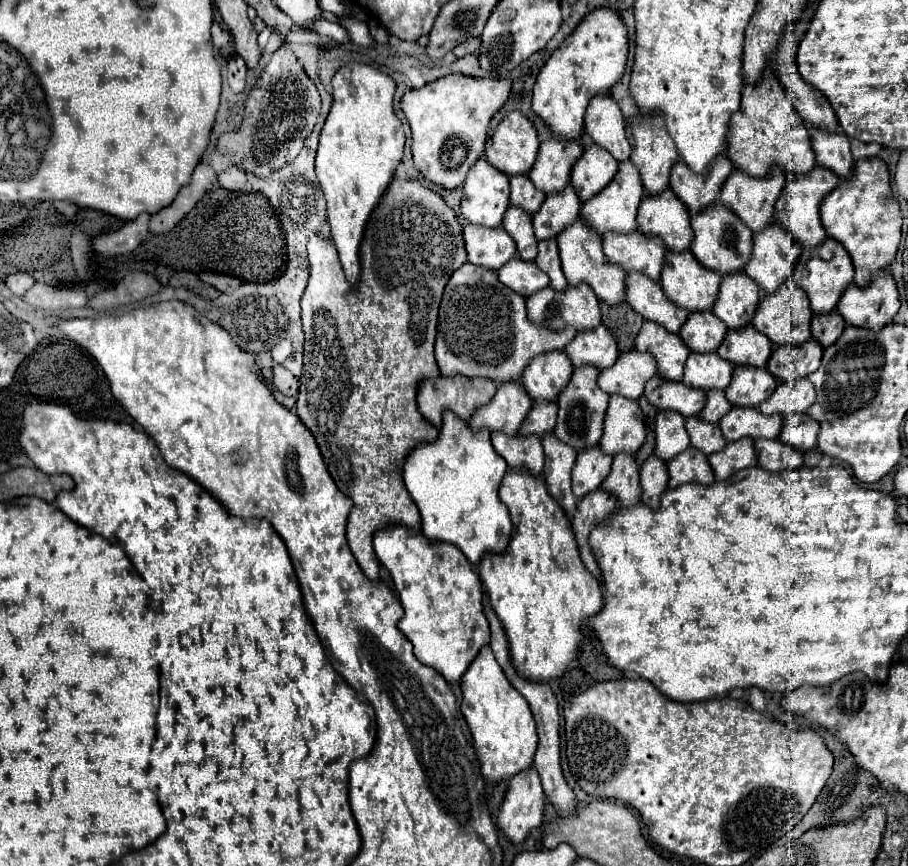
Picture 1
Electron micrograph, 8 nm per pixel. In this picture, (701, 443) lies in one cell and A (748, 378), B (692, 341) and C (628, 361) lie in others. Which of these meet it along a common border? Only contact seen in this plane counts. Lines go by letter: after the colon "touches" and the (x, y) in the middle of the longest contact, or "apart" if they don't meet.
A: apart
B: apart
C: apart

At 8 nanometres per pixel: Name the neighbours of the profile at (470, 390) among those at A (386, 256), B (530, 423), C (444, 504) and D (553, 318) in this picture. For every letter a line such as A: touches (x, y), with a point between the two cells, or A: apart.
A: touches (417, 404)
B: apart
C: touches (454, 414)
D: apart

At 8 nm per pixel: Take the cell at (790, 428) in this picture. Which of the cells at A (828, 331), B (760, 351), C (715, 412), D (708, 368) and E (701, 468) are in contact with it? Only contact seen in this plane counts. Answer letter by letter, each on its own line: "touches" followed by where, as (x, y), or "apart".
A: apart
B: apart
C: apart
D: apart
E: apart

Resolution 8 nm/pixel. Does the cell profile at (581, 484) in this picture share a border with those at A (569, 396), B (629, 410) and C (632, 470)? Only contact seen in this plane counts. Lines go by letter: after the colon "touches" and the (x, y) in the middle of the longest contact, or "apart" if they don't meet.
A: touches (587, 447)
B: touches (604, 451)
C: touches (608, 473)

